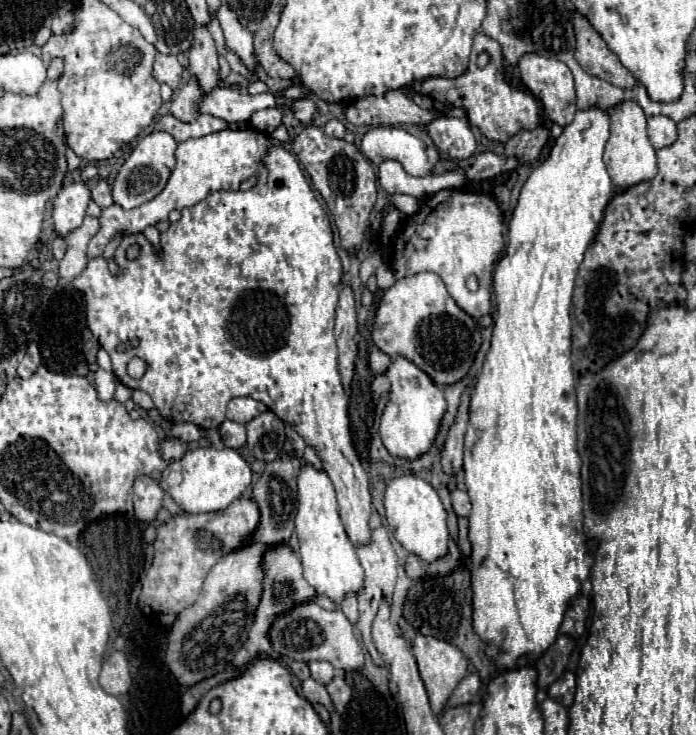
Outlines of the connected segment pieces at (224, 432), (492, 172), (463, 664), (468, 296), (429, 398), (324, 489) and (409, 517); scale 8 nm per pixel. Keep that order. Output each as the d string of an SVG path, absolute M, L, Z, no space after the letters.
M231 420L221 422L219 434L227 448L241 448L245 444L245 426L239 422L231 422Z
M483 152L475 158L475 162L469 166L467 170L467 180L487 180L487 178L495 178L497 174L515 170L519 166L517 158L503 158L497 156L493 152Z
M423 634L415 636L415 640L413 640L413 654L417 658L419 672L421 672L421 678L425 682L431 708L433 708L433 712L437 716L441 716L447 710L447 706L445 706L447 698L453 694L457 684L467 676L469 662L467 662L467 658L463 656L463 652L457 646L453 646L453 644L445 642L445 640L433 638L433 636L423 636Z
M441 190L433 194L413 218L409 218L403 232L397 236L395 278L435 272L443 278L453 300L469 316L481 318L491 312L493 270L503 248L503 218L493 198L461 190Z
M401 356L395 358L391 362L389 370L385 372L385 376L391 384L391 390L389 390L389 400L383 410L381 426L379 426L383 446L387 448L387 452L391 456L415 460L415 458L423 456L425 452L429 452L437 438L441 418L447 410L445 396L437 388L437 384L407 358L401 358Z
M303 466L299 472L299 508L295 517L295 529L301 544L301 564L305 580L315 588L319 596L341 604L347 594L357 594L363 588L363 568L357 560L355 546L351 544L343 522L337 512L335 488L325 472L317 472L311 466Z
M409 474L391 480L385 492L385 514L395 540L407 552L421 556L421 560L425 562L433 562L445 556L445 548L449 544L447 512L437 496L437 490L431 484L427 484L423 478Z

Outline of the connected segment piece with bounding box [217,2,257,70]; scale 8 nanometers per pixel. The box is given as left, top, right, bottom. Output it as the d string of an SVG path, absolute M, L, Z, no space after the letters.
M223 2L223 6L217 10L217 20L223 28L227 48L233 50L253 70L257 64L257 56L253 50L253 34L239 22L235 12L229 10L227 2Z

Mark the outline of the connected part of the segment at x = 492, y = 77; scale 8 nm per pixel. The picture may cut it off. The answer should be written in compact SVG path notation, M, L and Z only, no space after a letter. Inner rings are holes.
M477 32L475 38L473 38L473 50L471 50L467 70L457 78L439 78L439 76L425 78L423 84L421 84L421 94L429 96L429 98L433 98L437 102L449 102L453 106L465 108L469 112L467 114L469 124L477 126L481 130L481 134L487 136L489 140L507 142L519 130L523 130L523 128L531 130L531 128L541 124L541 108L539 108L537 100L529 92L513 90L505 82L501 46L493 38L485 36L483 32ZM481 52L487 52L491 56L491 60L489 60L489 64L485 68L475 66L475 60L477 60L477 56Z

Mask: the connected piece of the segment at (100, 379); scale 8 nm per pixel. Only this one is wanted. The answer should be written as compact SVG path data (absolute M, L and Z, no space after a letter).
M99 368L99 370L95 372L95 390L97 390L99 400L105 400L105 402L113 400L115 386L117 386L115 374L109 374L109 372L105 372L103 368Z

